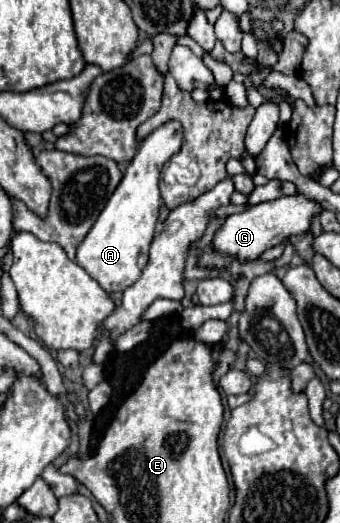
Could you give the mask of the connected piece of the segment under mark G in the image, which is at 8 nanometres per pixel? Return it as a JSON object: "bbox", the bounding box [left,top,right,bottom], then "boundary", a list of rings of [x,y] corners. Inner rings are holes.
{"bbox":[212,194,322,262],"boundary":[[[302,194],[264,202],[264,204],[258,204],[248,210],[228,216],[222,222],[222,226],[216,230],[216,234],[212,238],[212,248],[214,248],[214,252],[230,256],[238,262],[250,262],[250,260],[256,260],[264,250],[280,244],[284,240],[284,236],[290,238],[294,234],[306,234],[310,228],[312,216],[316,216],[320,212],[322,212],[322,206],[318,202],[310,202]]]}

